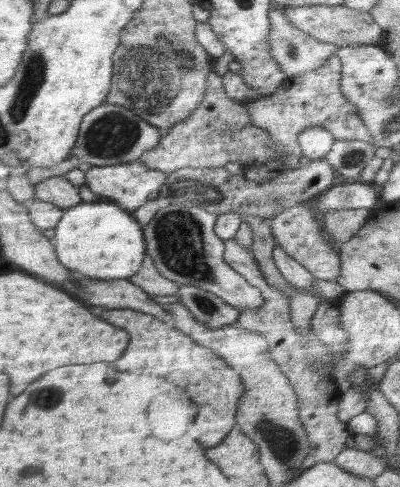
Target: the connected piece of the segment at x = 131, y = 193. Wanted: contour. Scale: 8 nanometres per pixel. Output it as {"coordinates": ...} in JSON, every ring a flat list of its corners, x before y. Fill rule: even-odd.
{"coordinates":[[127,162,113,166,90,166,85,169,86,182,88,190,98,194,103,200,119,202,126,211,133,210,143,206,147,201,157,199,162,195,162,187,165,185,167,175,159,170,152,170,141,162]]}

